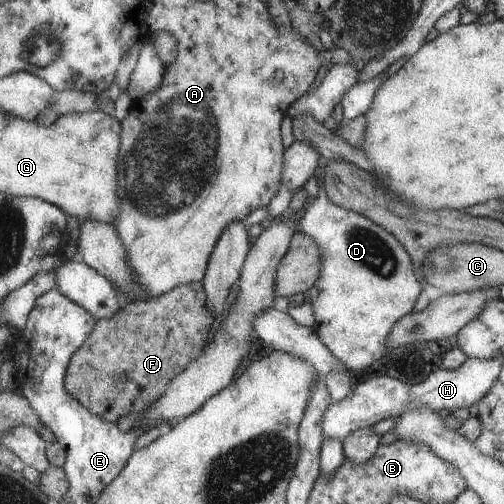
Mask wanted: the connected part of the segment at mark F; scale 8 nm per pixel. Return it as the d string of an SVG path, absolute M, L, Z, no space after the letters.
M200 283L175 286L168 293L143 300L126 303L126 306L110 320L96 320L96 326L88 340L73 354L65 378L65 387L94 414L108 422L117 422L122 416L140 414L153 405L172 384L174 377L184 372L205 348L214 314L210 312L209 297Z

